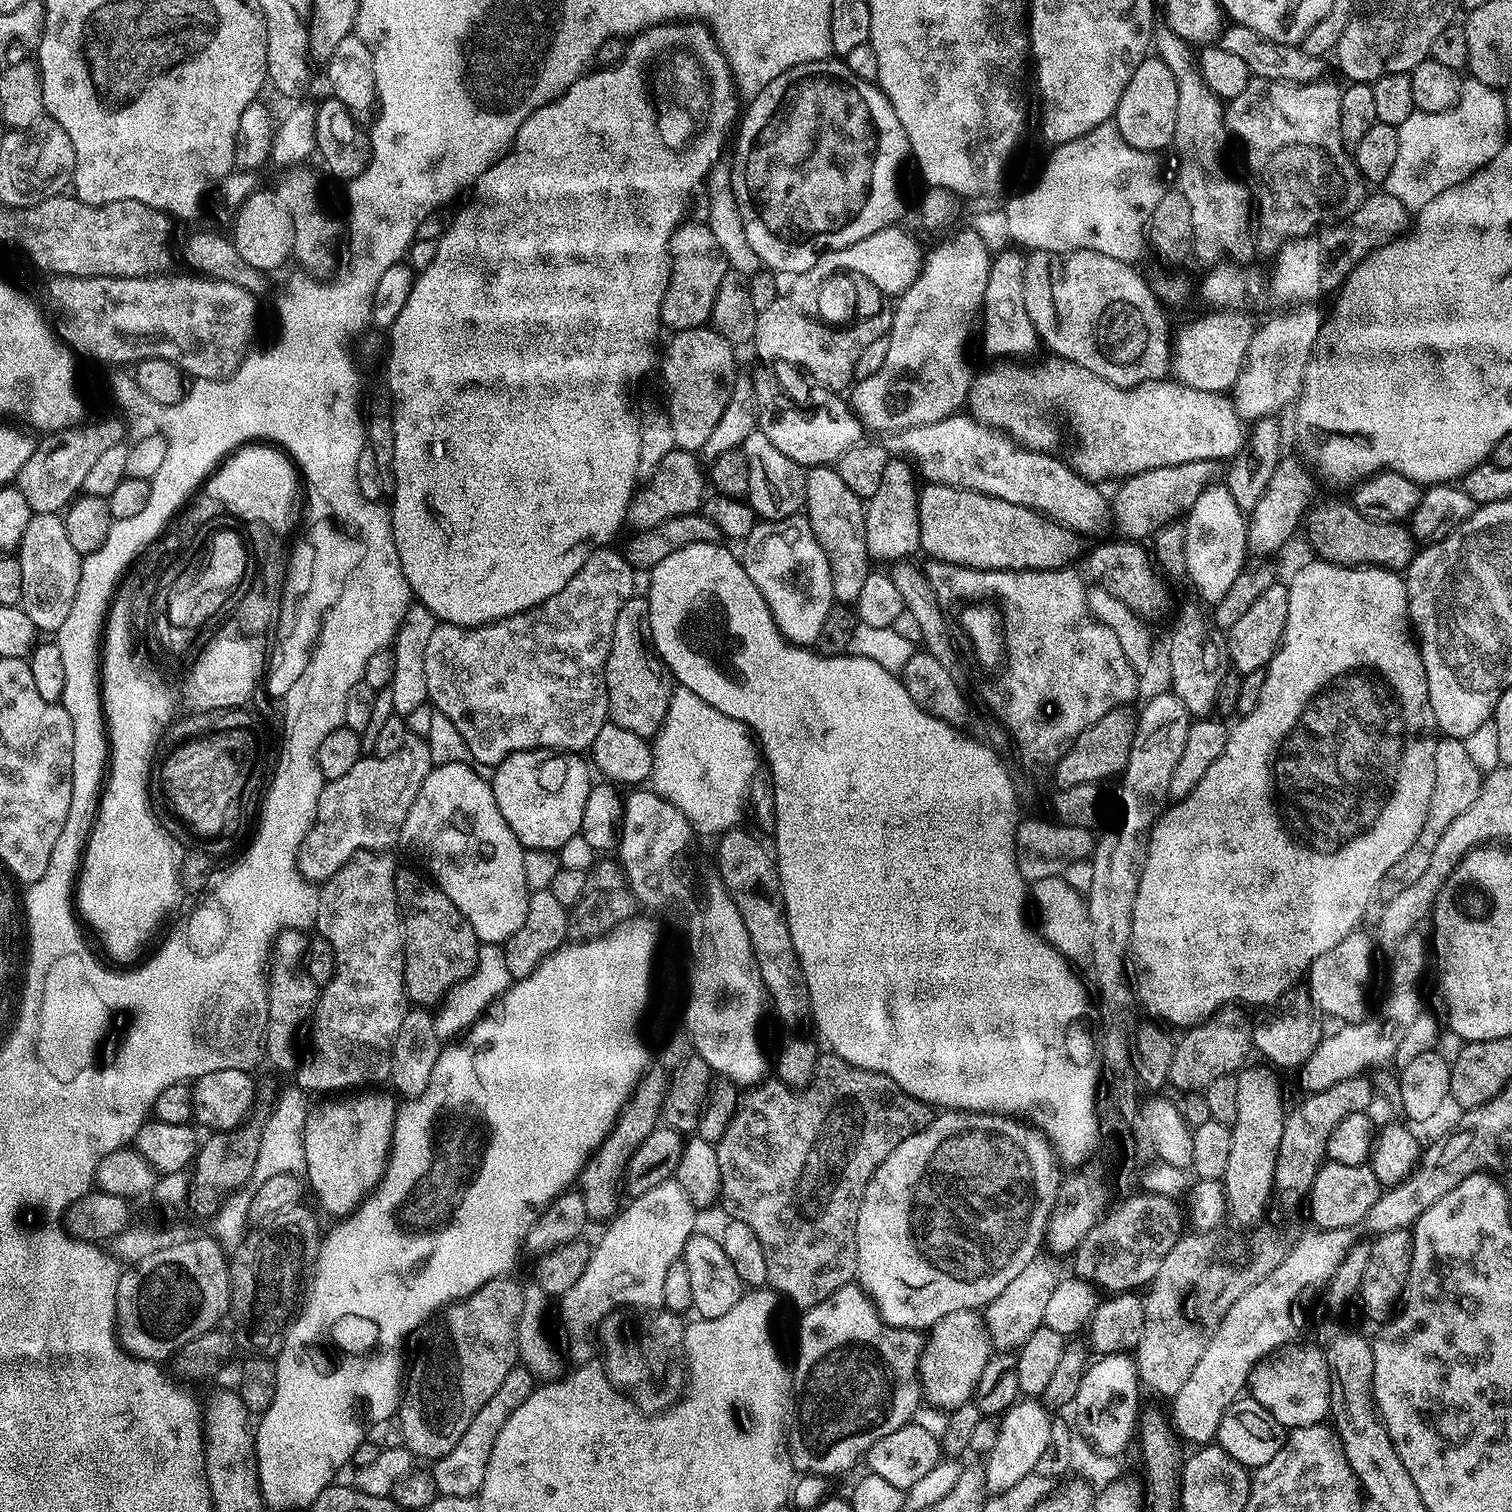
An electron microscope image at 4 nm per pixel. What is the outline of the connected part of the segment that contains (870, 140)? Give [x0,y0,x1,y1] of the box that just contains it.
[730,58,910,274]

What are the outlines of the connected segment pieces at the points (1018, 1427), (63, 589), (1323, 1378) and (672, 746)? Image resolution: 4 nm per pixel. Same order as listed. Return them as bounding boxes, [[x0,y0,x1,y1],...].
[[983,1398,1052,1493],[18,512,81,634],[1247,1344,1330,1430],[650,687,758,837]]

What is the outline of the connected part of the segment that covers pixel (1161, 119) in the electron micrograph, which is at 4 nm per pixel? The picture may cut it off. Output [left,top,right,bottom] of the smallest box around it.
[1114,55,1178,154]

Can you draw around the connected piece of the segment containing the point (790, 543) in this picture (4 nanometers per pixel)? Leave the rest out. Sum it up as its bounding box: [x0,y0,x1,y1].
[742,514,834,645]

